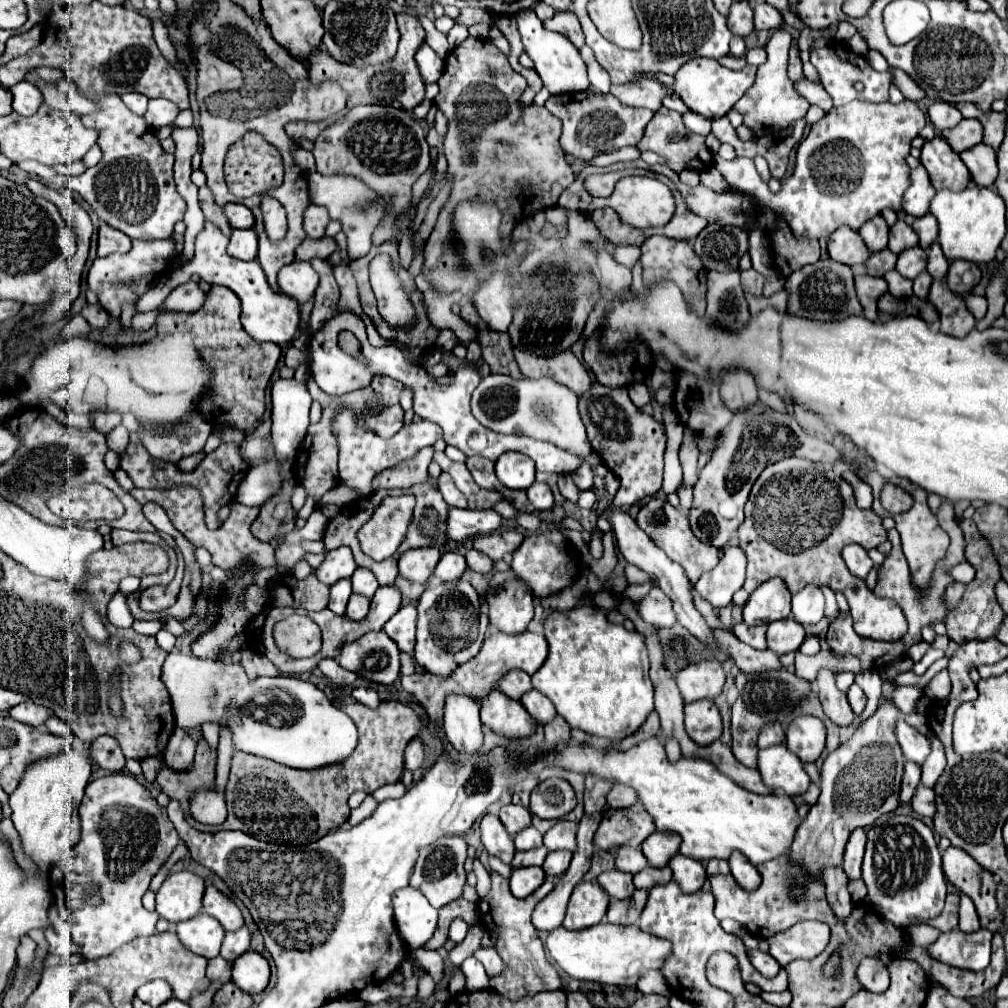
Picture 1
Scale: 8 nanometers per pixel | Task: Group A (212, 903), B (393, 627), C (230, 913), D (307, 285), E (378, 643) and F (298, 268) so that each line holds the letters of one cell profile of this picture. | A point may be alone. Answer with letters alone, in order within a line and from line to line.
A C
B
D F
E

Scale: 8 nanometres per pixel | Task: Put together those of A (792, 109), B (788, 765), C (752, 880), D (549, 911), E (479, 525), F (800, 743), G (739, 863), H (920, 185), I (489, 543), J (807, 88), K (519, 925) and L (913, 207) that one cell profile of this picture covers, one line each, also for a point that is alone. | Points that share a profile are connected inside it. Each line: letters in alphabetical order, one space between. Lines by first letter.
A
B
C G
D
E
F
H L
I
J
K

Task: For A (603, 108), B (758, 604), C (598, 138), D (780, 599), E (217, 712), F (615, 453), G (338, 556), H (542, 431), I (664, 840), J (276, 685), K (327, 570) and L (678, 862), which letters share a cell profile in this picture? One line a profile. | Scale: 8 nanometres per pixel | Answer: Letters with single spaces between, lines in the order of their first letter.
A C
B D
E J
F
G K
H
I
L

